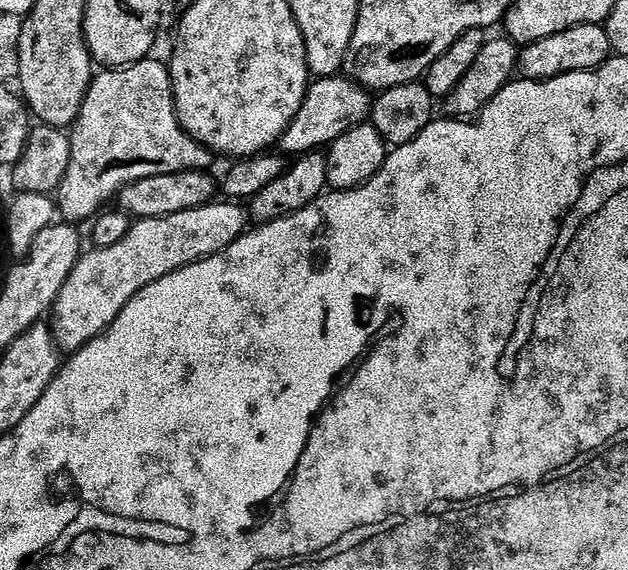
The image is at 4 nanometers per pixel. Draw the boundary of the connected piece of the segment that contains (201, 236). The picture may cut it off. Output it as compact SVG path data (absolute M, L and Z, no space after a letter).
M209 202L178 214L136 220L122 242L85 251L57 294L50 316L51 339L65 353L80 351L94 337L102 335L143 288L195 260L205 260L215 252L223 252L230 247L239 236L244 235L250 216L245 209L244 212L240 209L243 207L239 203L224 203L228 204Z

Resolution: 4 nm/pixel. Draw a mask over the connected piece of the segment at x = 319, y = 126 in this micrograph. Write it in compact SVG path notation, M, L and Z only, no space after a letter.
M339 75L320 78L309 83L303 106L300 107L298 114L290 122L290 126L279 138L278 147L281 148L279 151L281 153L303 154L323 149L331 144L349 126L365 119L370 100L364 96L367 96L365 89L347 78L341 78Z

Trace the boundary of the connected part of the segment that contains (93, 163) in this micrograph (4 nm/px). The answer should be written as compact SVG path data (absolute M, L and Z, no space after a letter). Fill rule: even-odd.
M145 58L139 60L137 64L129 64L127 68L114 68L104 70L93 79L92 84L88 88L88 93L84 96L84 101L80 106L80 113L76 115L75 124L70 128L70 166L66 170L64 180L58 189L58 197L60 196L60 212L65 221L68 222L85 222L91 221L105 207L104 200L108 200L117 195L120 189L126 184L133 184L135 180L141 180L147 176L157 176L158 174L174 174L175 172L198 172L208 170L214 159L213 153L204 145L198 143L190 133L181 125L180 119L176 117L176 99L172 97L172 74L167 63L164 64L160 60L152 60L153 58Z

